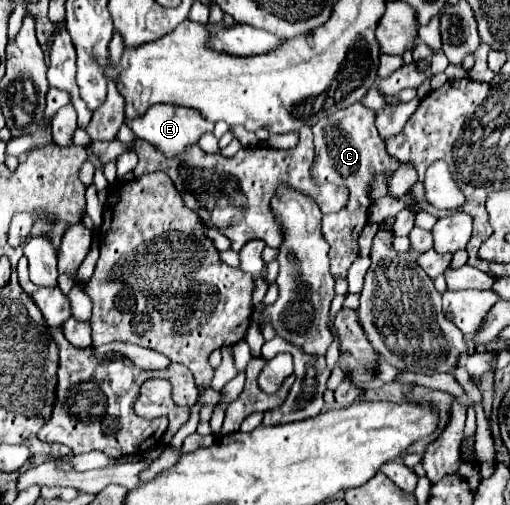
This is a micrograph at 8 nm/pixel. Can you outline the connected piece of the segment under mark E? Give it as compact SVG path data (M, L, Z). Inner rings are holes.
M156 104L148 108L148 112L136 120L126 120L126 124L132 128L136 138L142 138L150 142L154 148L158 148L166 158L176 158L184 148L196 144L202 134L208 134L214 130L214 124L204 120L198 110L184 108L184 106L172 106L172 104Z

